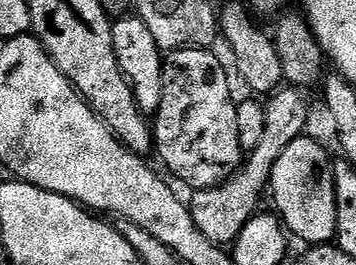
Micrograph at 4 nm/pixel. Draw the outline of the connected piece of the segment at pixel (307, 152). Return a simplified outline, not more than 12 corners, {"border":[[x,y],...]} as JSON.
{"border":[[309,137],[273,165],[294,239],[337,236],[333,158]]}

